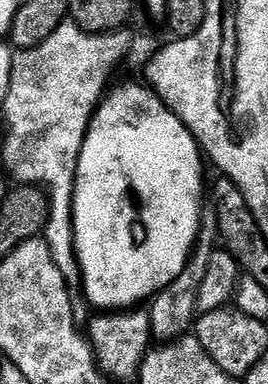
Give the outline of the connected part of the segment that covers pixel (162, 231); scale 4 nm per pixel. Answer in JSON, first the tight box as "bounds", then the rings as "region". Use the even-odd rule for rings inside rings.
{"bounds":[70,82,205,311],"region":[[[127,82],[124,86],[108,89],[105,97],[100,101],[96,111],[91,115],[91,124],[87,128],[87,138],[79,152],[79,163],[75,169],[75,192],[70,195],[71,202],[71,226],[75,229],[75,254],[79,272],[83,276],[83,292],[86,301],[99,306],[100,311],[125,310],[138,307],[146,303],[159,293],[168,289],[183,274],[187,266],[187,257],[191,254],[191,245],[199,234],[199,213],[203,210],[203,198],[205,202],[205,190],[203,194],[203,166],[199,143],[195,137],[187,131],[187,125],[177,117],[167,105],[157,97],[154,90],[146,85],[138,86],[135,82]]]}

